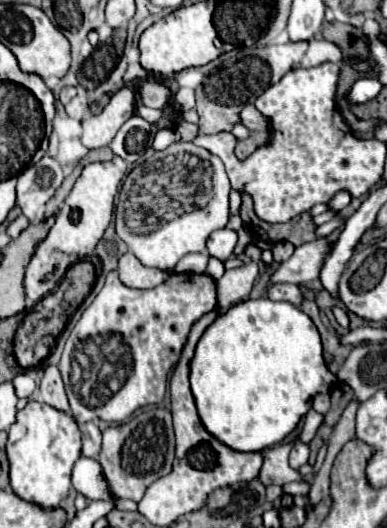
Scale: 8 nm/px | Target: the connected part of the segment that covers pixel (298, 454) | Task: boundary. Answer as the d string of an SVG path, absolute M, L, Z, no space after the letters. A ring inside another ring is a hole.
M298 443L292 451L290 451L290 467L292 469L298 469L300 465L304 465L308 461L308 455L310 455L310 449L306 443Z

